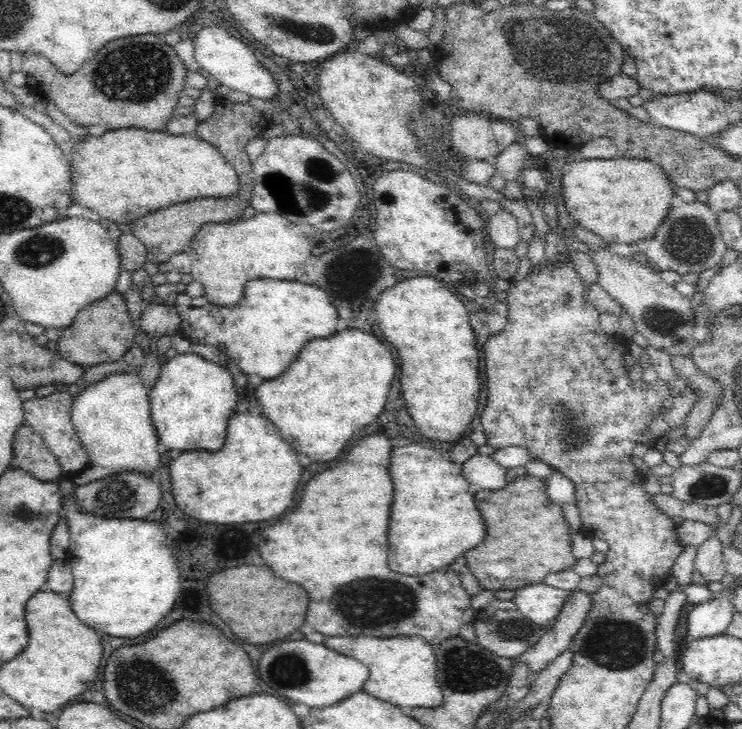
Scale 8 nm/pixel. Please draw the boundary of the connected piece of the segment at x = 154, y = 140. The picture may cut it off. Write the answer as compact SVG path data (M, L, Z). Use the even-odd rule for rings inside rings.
M139 128L105 131L106 134L74 142L68 154L72 174L72 202L95 210L109 222L131 223L136 219L194 198L230 198L239 194L239 178L235 168L212 144L194 135L164 134Z

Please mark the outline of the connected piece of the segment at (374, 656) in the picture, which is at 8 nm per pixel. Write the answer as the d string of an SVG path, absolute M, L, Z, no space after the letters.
M323 636L329 650L358 660L368 667L369 677L362 690L384 702L401 708L432 708L444 702L444 695L436 681L436 656L432 645L421 636Z

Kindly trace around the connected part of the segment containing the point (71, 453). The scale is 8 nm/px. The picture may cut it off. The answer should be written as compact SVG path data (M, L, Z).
M61 388L58 392L48 394L48 396L35 396L23 402L23 423L40 434L50 452L58 459L63 472L80 472L89 461L80 437L76 434L74 423L71 421L74 398L67 389Z

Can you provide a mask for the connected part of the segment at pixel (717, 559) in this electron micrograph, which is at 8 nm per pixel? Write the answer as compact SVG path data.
M709 526L715 530L715 534L698 546L698 553L694 560L695 570L698 570L707 584L720 582L726 574L724 569L724 549L722 549L722 543L718 539L718 527Z

